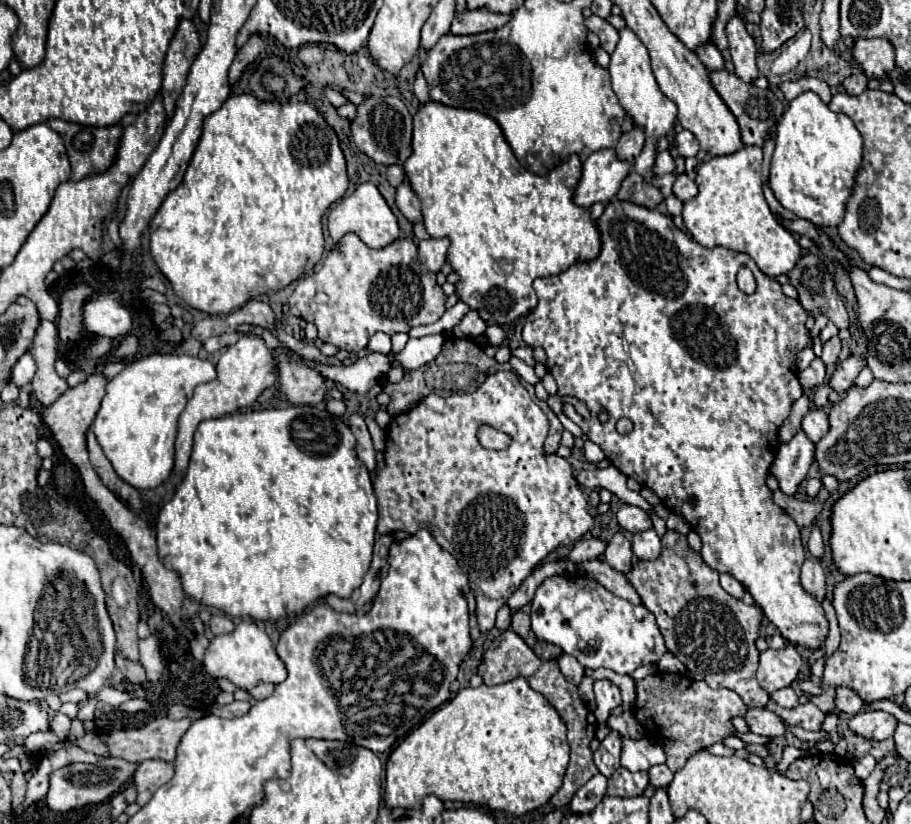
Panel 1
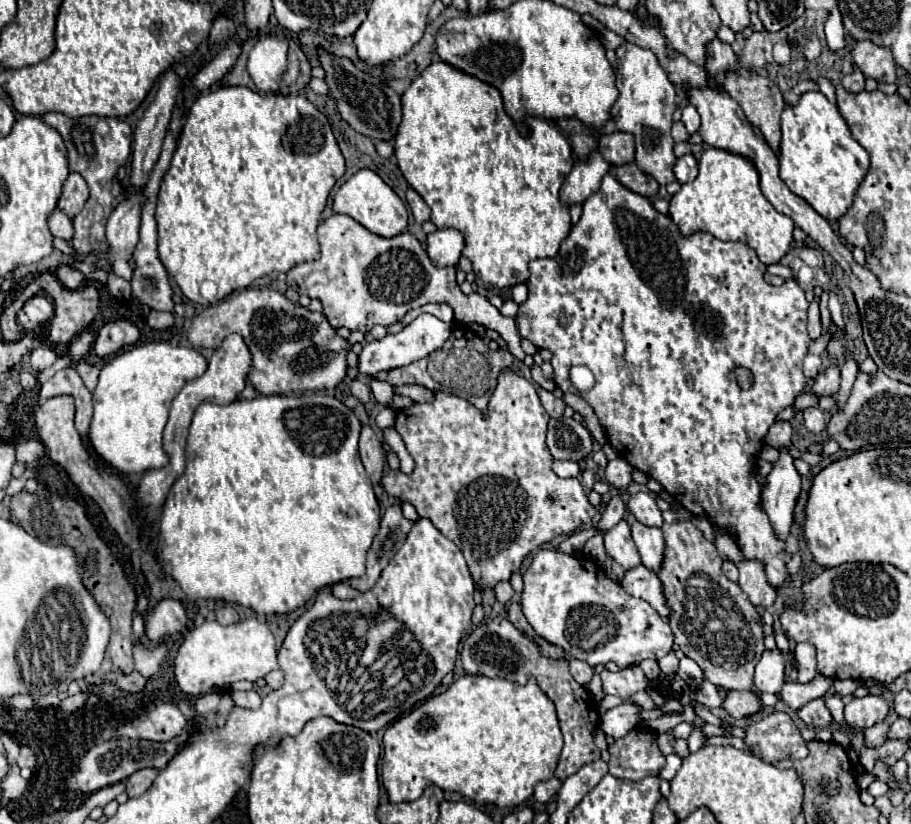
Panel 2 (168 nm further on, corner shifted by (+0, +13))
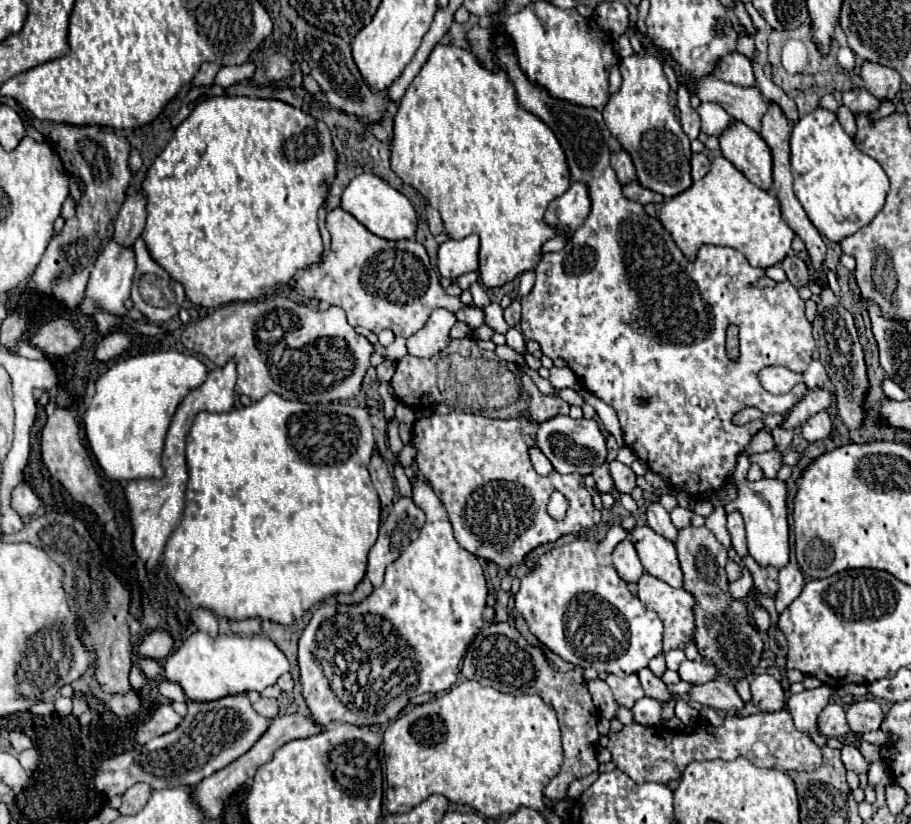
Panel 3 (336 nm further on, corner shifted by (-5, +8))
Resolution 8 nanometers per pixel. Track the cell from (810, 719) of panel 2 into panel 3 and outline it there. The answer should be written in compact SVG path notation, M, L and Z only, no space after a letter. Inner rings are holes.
M830 703L822 709L822 713L818 715L818 731L824 737L844 737L848 741L856 741L856 737L850 737L850 727L846 723L846 715L844 709L836 703Z

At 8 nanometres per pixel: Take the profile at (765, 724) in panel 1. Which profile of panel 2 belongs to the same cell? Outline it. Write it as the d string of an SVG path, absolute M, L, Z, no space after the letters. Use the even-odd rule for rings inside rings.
M729 690L723 698L725 712L731 714L731 718L747 718L761 710L761 702L755 692L733 692Z

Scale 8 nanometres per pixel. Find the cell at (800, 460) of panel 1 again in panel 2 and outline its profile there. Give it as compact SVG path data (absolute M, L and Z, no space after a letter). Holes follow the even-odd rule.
M779 450L781 456L761 486L761 510L769 516L777 540L787 540L793 524L793 508L801 490L801 476L793 466L793 456Z

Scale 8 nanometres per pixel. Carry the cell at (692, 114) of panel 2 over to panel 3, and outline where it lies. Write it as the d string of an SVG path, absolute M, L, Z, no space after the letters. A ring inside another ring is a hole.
M700 103L700 107L696 111L700 115L702 131L706 135L718 137L726 129L726 125L730 123L730 115L718 103Z

